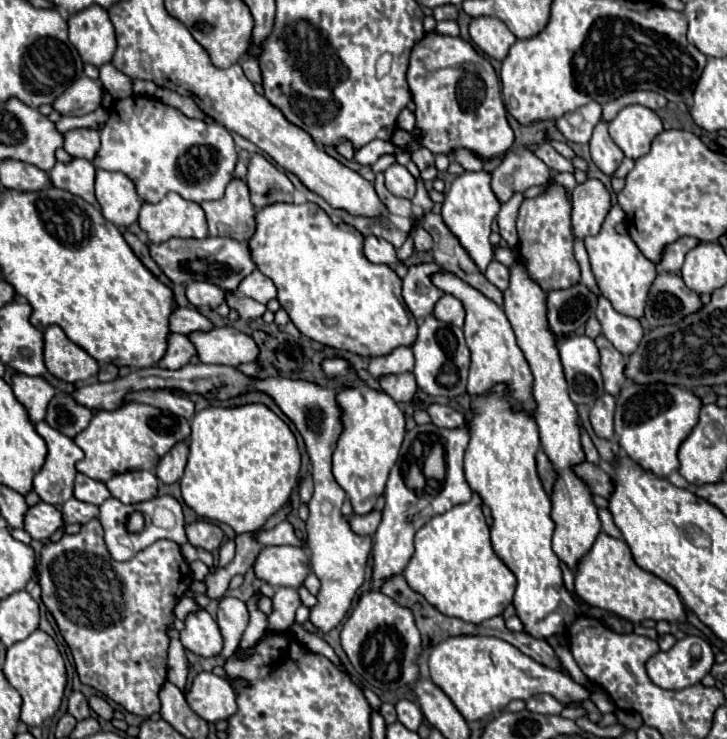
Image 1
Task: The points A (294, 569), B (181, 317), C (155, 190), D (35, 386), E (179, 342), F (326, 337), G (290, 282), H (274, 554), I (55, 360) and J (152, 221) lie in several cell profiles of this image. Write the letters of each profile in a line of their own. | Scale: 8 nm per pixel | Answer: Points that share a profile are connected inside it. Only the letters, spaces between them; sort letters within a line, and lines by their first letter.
A H
B
C
D
E
F G
I
J

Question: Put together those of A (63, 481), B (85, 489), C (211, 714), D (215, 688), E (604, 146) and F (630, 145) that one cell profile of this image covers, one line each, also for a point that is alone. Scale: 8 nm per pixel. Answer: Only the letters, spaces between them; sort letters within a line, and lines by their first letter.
A
B
C D
E
F

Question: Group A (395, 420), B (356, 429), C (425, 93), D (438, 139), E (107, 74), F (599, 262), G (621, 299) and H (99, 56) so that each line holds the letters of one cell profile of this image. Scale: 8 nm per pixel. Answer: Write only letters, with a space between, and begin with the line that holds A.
A B
C D
E
F G
H

